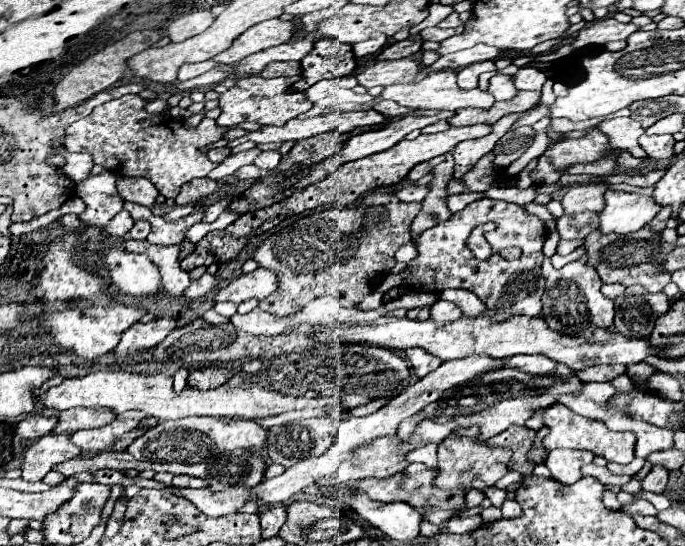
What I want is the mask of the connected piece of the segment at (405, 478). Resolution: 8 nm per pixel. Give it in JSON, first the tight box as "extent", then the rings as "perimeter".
{"extent":[345,464,466,510],"perimeter":[[[409,464],[403,472],[391,476],[391,478],[385,478],[385,480],[367,478],[367,480],[359,480],[359,482],[357,480],[351,480],[351,482],[345,482],[345,486],[357,486],[359,490],[365,490],[365,494],[369,494],[369,498],[377,498],[381,502],[401,500],[401,502],[407,502],[409,506],[414,508],[431,506],[444,510],[462,509],[466,490],[462,488],[441,490],[433,486],[432,482],[436,478],[437,472],[437,469],[427,468],[423,464]]]}

